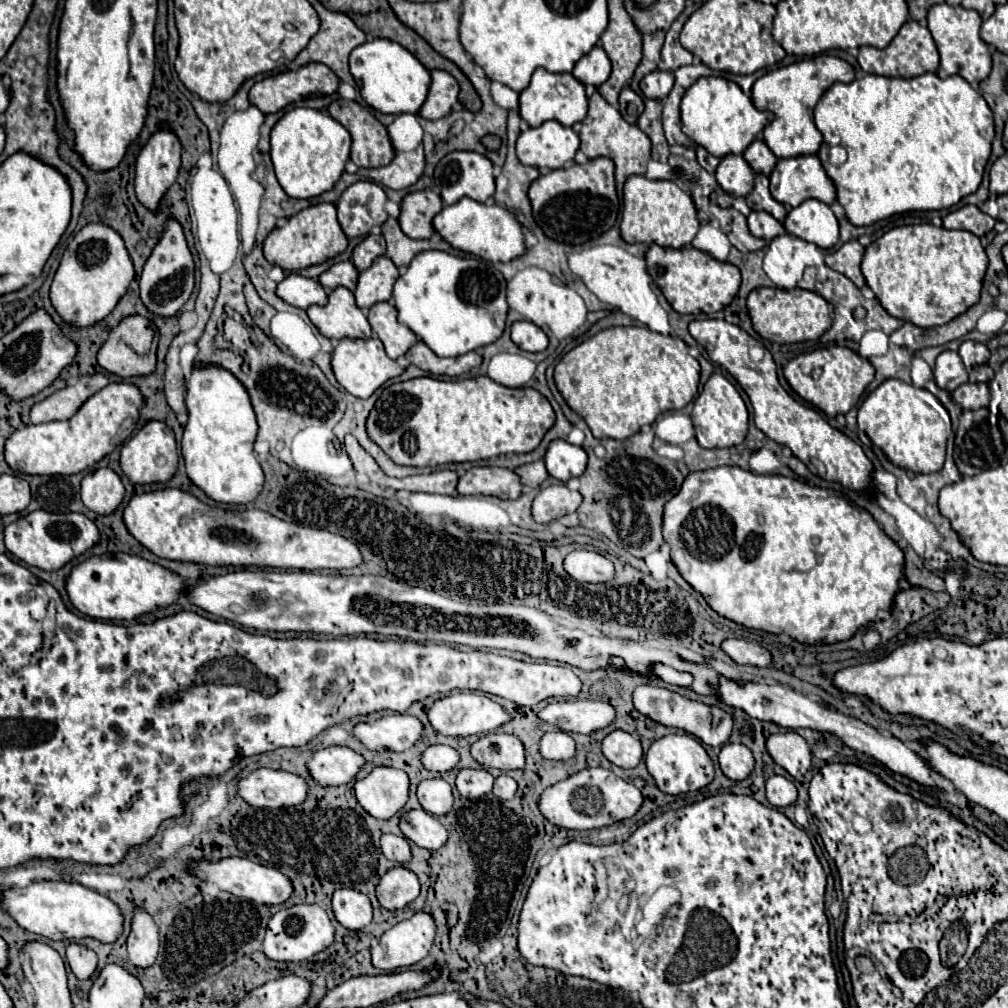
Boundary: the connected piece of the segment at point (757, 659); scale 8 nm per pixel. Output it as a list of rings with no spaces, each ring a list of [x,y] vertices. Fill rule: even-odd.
[[[742,638],[724,640],[722,650],[738,664],[750,664],[750,666],[760,666],[760,668],[766,668],[772,664],[772,654],[764,646],[742,640]]]

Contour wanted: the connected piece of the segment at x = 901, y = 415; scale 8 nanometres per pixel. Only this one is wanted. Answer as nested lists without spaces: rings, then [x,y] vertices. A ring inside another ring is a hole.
[[[896,378],[882,382],[866,396],[858,410],[858,428],[868,434],[894,466],[918,474],[942,468],[947,440],[953,434],[950,415],[934,394]]]

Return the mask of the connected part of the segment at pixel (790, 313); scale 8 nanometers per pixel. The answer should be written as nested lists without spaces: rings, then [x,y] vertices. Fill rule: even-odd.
[[[756,288],[748,296],[748,314],[754,330],[768,342],[792,344],[820,338],[832,324],[828,304],[816,292],[802,288],[782,290],[782,288]]]

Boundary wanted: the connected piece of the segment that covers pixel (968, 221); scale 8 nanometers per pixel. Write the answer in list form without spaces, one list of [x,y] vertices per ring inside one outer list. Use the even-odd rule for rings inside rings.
[[[962,206],[954,212],[950,212],[946,218],[944,218],[944,228],[948,230],[954,230],[954,228],[960,228],[960,230],[968,230],[976,236],[984,236],[986,232],[990,232],[994,228],[996,220],[984,212],[978,210],[978,206]]]

